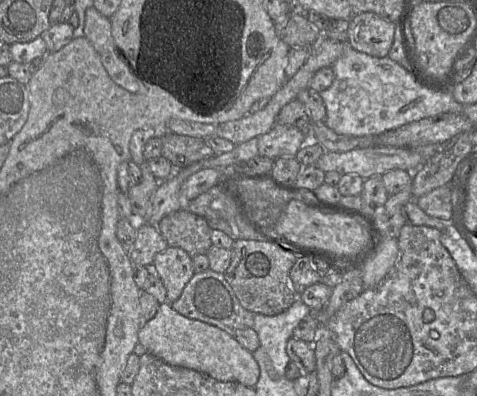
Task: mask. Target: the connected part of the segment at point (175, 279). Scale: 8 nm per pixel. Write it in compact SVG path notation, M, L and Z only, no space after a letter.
M168 246L157 253L151 264L166 289L166 302L171 304L181 295L194 275L192 257L183 249Z

